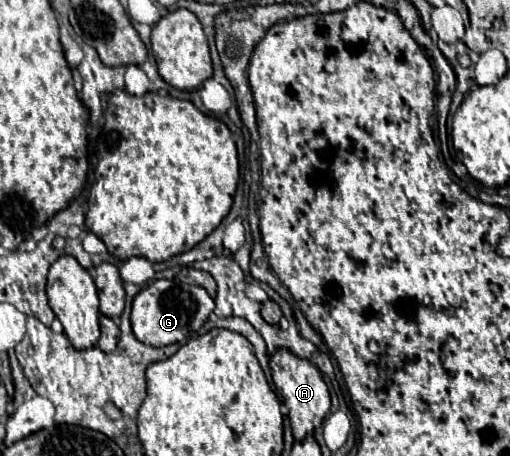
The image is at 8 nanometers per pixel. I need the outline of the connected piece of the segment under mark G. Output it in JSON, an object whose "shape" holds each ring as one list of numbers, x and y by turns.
{"shape":[[158,279,144,287,132,301,132,331,134,337,150,347,164,347,170,343,184,343,190,339,214,311,214,299,196,285,182,283,178,279]]}

